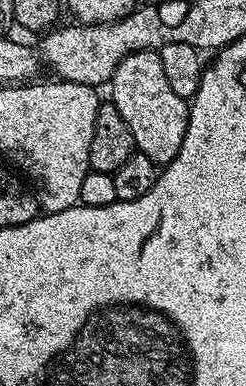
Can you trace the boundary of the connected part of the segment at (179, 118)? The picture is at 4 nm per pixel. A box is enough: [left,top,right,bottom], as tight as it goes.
[109,50,189,165]

